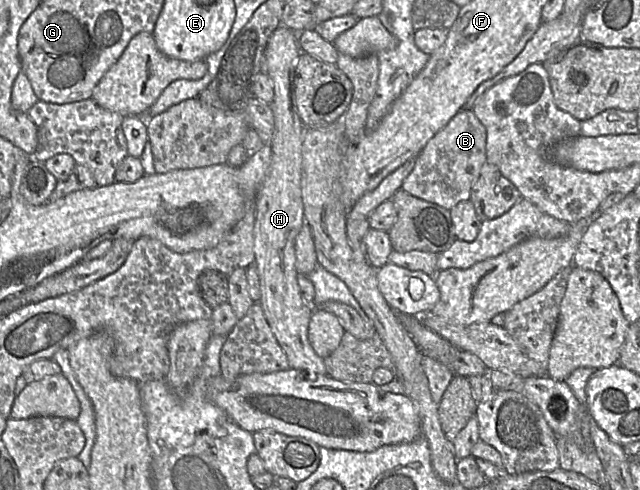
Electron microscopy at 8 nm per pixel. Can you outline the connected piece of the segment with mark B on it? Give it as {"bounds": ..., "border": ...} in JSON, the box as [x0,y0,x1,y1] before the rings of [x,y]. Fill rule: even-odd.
{"bounds":[401,108,486,210],"border":[[[462,108],[426,143],[401,189],[450,210],[460,201],[469,200],[472,185],[485,163],[486,129],[472,108]]]}

